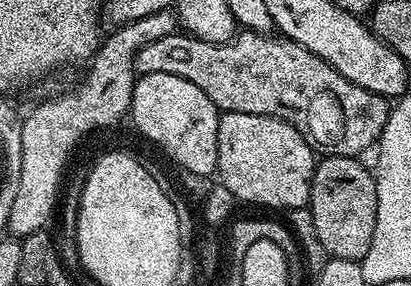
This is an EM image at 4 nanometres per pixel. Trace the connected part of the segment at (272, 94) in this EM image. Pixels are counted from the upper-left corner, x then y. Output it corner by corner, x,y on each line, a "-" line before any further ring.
174,31
140,49
133,60
133,67
138,74
179,75
179,79
195,83
195,87
199,87
199,91
203,91
203,95
207,95
207,99
211,99
211,103
219,111
278,117
280,121
298,129
322,154
360,158
364,149
372,150
381,140
381,132
389,118
390,102
378,93
372,93
343,79
343,75
339,75
335,67
307,51
307,47
290,41
284,35
273,36
269,33
241,31
232,41
216,45
198,37
190,37
184,31

